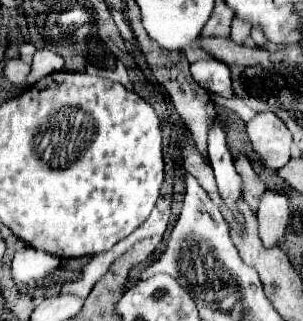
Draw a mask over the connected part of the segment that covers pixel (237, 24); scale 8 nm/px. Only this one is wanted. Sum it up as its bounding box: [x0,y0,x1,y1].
[230,17,250,45]

